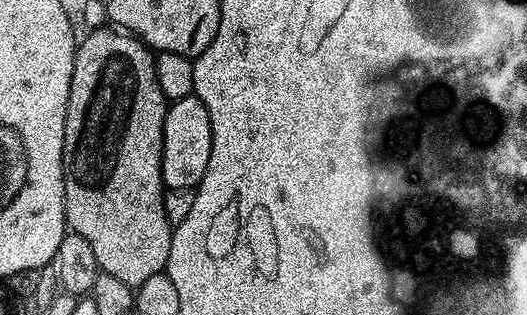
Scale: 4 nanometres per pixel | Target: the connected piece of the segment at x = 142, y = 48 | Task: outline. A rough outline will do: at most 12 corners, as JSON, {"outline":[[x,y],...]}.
{"outline":[[79,39],[64,221],[103,273],[168,265],[153,51]]}

